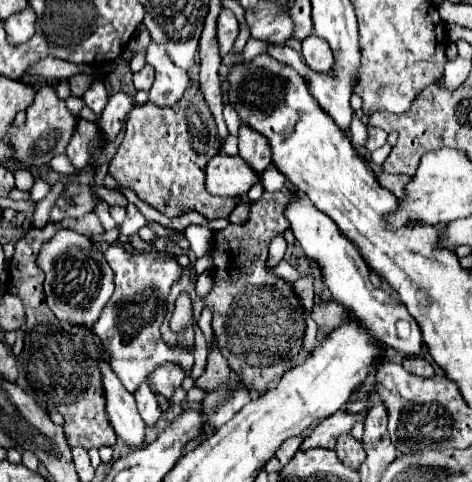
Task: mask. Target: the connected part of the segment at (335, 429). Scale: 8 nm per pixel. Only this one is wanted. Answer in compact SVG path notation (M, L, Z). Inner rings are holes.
M367 409L359 411L359 413L349 413L349 411L339 411L333 413L331 417L325 417L319 427L313 429L313 433L309 437L305 437L301 449L309 449L309 447L327 447L333 449L337 443L337 437L343 433L351 433L353 425L357 421L363 421L367 417Z

